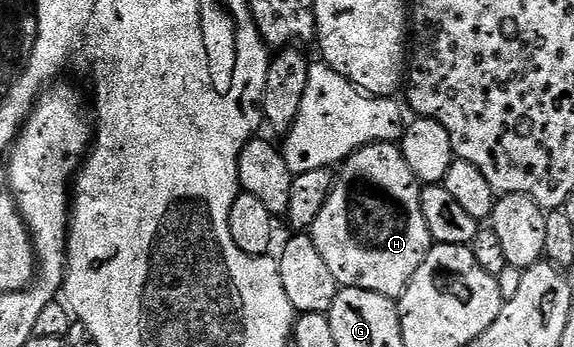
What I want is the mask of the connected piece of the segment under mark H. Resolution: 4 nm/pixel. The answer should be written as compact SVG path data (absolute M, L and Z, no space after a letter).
M376 142L359 148L340 163L331 196L327 196L327 204L323 204L323 212L319 212L311 228L315 248L319 248L319 256L331 268L338 287L363 288L367 292L379 292L379 296L400 299L411 276L415 276L419 264L423 264L427 252L435 245L427 220L423 220L421 187L415 172L407 168L400 145L392 142Z

